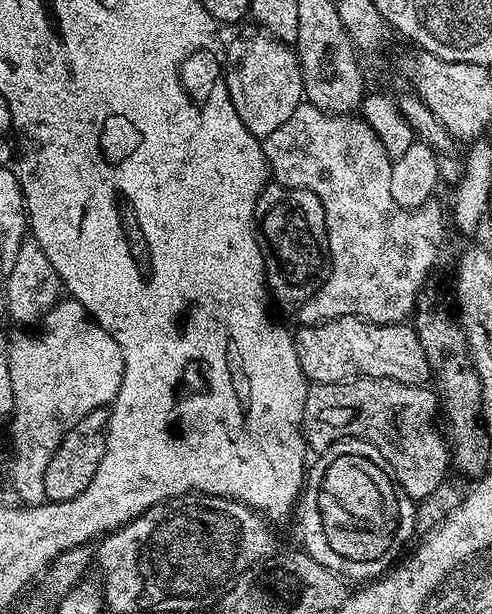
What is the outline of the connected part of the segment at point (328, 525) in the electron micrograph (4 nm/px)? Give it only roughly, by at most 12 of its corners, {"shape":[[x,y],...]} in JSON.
{"shape":[[378,448],[315,456],[298,499],[304,553],[375,580],[416,530]]}

